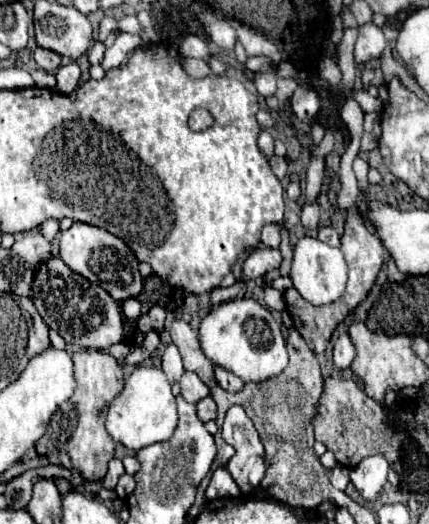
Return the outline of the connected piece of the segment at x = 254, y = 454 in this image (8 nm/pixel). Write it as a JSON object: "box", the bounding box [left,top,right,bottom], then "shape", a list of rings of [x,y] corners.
{"box":[221,405,265,493],"shape":[[[233,405],[221,427],[223,439],[235,447],[235,457],[229,459],[227,469],[235,483],[239,485],[241,493],[251,493],[261,479],[265,477],[265,463],[263,463],[263,445],[259,435],[249,421],[245,409],[241,405]]]}

